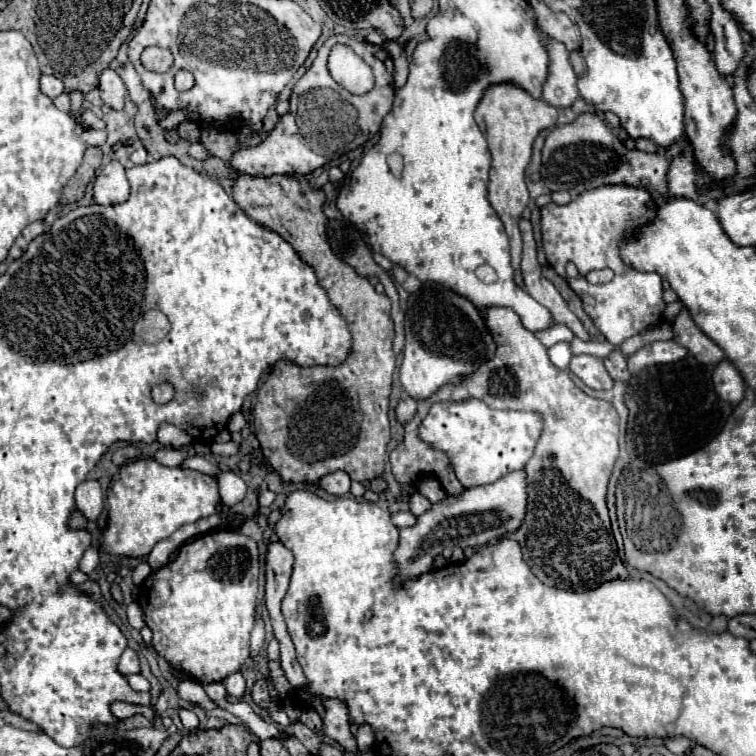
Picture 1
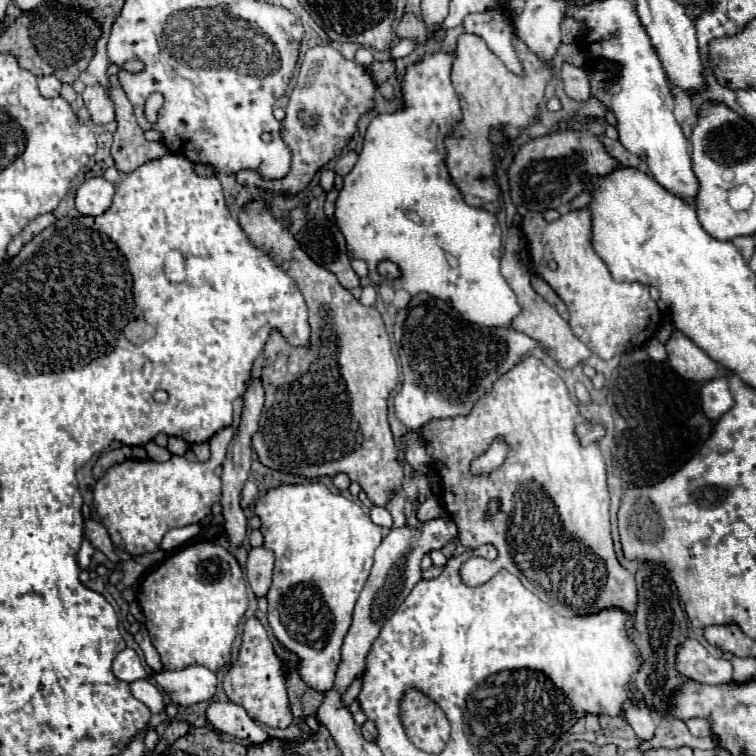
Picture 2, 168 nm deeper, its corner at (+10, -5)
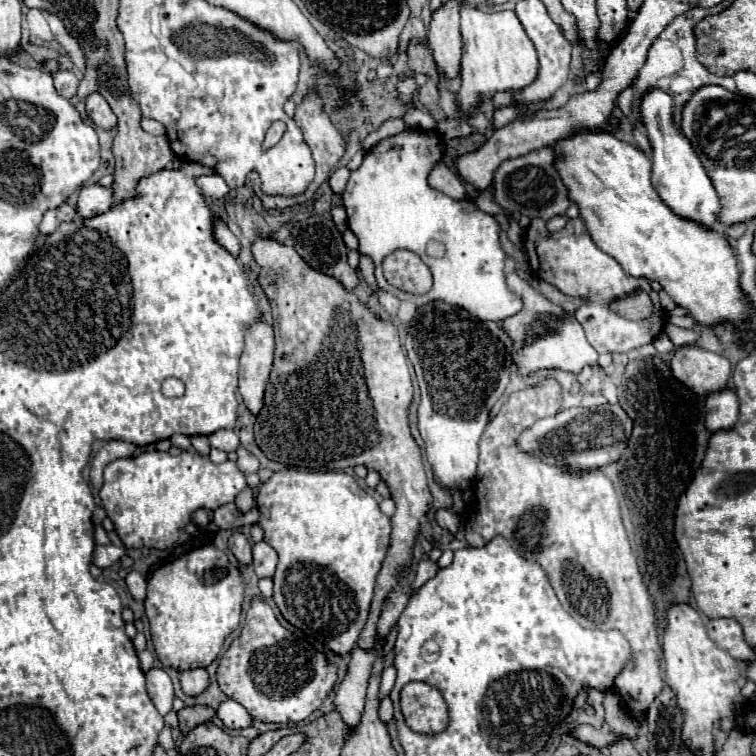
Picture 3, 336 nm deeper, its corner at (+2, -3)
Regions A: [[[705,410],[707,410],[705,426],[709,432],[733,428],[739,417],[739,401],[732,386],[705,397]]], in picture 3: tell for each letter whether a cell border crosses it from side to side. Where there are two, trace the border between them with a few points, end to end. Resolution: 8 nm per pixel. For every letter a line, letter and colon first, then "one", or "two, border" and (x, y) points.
A: one

